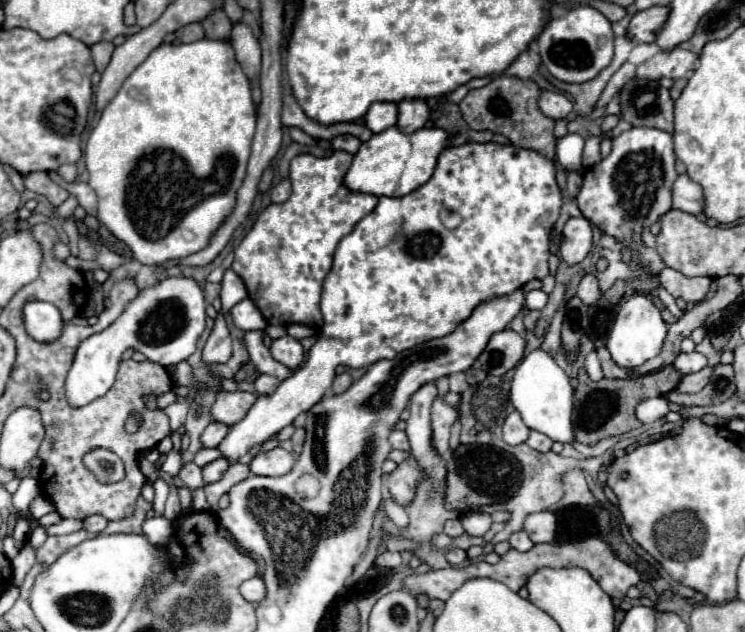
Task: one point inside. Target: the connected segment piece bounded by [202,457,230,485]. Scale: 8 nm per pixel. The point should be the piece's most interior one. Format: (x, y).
(213, 471)

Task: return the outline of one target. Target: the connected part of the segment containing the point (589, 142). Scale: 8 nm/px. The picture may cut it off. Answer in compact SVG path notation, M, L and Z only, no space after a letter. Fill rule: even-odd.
M600 137L586 139L586 147L584 147L584 153L582 153L582 167L588 169L594 163L598 163L600 159L602 159L600 157Z

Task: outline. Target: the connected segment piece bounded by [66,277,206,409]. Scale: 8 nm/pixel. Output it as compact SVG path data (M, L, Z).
M168 277L162 279L156 287L148 287L142 293L138 293L134 303L130 303L126 311L108 329L90 335L78 345L70 373L78 379L92 377L92 383L66 383L68 405L78 409L108 393L108 389L114 385L122 353L128 347L146 353L148 361L160 363L164 367L178 365L180 361L188 359L196 349L200 333L204 331L206 321L204 309L206 309L204 293L202 289L198 293L198 283L190 277Z

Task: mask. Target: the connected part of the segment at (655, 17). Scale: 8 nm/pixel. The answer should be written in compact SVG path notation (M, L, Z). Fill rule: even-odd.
M650 7L646 11L638 11L628 25L626 37L634 43L652 43L666 21L666 15L668 7Z

